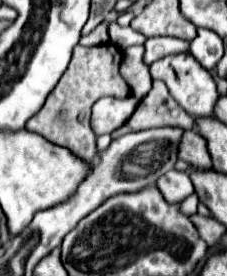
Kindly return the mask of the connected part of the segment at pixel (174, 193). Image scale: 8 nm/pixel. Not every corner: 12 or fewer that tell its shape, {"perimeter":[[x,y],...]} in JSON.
{"perimeter":[[169,170],[157,188],[169,204],[193,194],[187,172]]}

